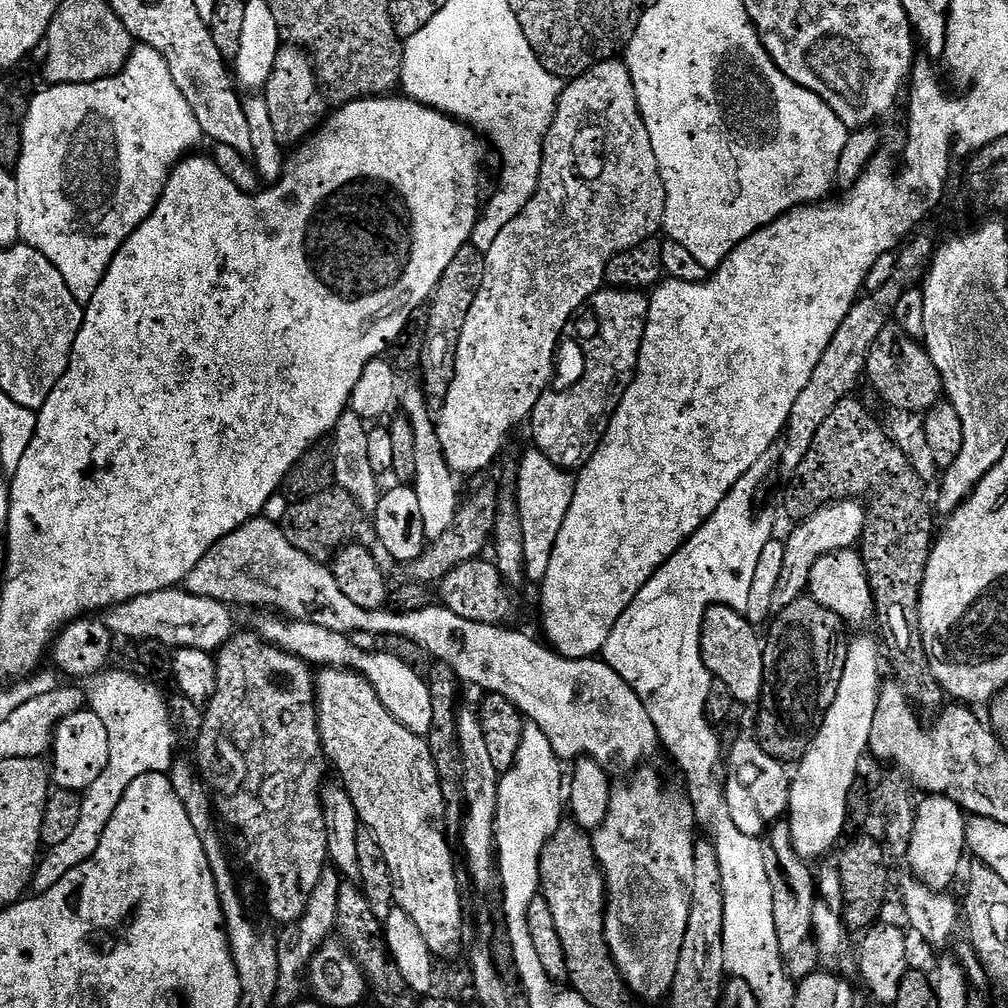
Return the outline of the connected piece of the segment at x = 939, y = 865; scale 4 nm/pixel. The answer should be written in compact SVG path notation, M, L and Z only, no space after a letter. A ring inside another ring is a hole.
M928 794L920 809L915 809L912 837L908 839L906 861L912 867L911 875L933 890L951 889L952 879L960 868L960 859L966 856L964 830L966 813L951 796Z

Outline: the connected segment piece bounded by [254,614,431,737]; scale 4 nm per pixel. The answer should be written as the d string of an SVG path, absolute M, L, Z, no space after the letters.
M280 614L264 615L268 616L260 616L257 618L254 632L266 643L289 652L289 654L298 657L309 666L317 666L316 664L320 664L319 666L347 668L360 673L360 675L368 681L368 685L376 692L382 702L382 706L386 706L386 710L390 710L390 714L394 714L394 718L398 718L398 722L402 722L402 726L406 726L406 730L410 730L419 736L427 737L431 726L431 694L425 677L421 675L421 673L414 671L410 666L406 666L406 662L402 662L391 651L363 652L363 650L352 641L355 639L349 638L343 632L326 630L326 626L318 626L314 622L306 622L305 620L288 619Z

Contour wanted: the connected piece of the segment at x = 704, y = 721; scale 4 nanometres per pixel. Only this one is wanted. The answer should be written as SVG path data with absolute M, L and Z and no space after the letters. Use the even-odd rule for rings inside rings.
M765 458L754 462L750 470L718 502L714 514L704 521L699 529L660 568L653 572L651 578L642 586L642 590L632 600L631 606L618 618L606 638L602 653L605 664L615 672L642 698L650 718L660 735L660 743L676 759L678 767L684 771L684 780L688 783L688 800L696 811L696 816L708 827L710 843L716 850L722 894L724 895L724 925L722 938L725 948L725 966L729 977L736 977L746 982L756 996L760 1006L766 1004L791 1005L796 996L793 977L784 967L784 959L778 950L778 935L774 928L774 907L771 898L770 875L767 874L769 857L765 845L750 834L742 834L730 818L730 810L724 801L724 786L716 781L716 767L722 764L722 748L716 738L716 732L706 713L706 698L714 683L712 673L700 656L700 629L704 612L714 604L725 604L734 611L747 613L750 605L750 586L754 582L754 570L758 568L758 558L769 540L773 539L772 520L768 516L759 516L752 509L752 503L764 484L764 479L771 470L771 459Z

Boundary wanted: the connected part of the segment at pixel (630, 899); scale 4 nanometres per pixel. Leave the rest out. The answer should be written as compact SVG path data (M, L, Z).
M637 771L633 778L632 784L628 784L625 788L618 786L611 789L609 798L609 810L605 816L605 820L601 822L599 828L595 829L592 836L592 849L596 852L596 863L600 866L606 885L606 903L604 906L604 942L608 950L611 963L616 964L616 968L620 971L622 979L628 983L627 991L633 997L641 996L644 1000L660 1000L669 995L672 991L672 983L675 980L675 972L680 967L679 954L682 950L683 936L686 934L686 926L688 925L688 915L690 914L690 906L692 905L692 875L694 874L694 854L696 853L696 844L690 833L684 829L684 820L678 813L672 809L672 804L668 801L668 796L664 793L664 784L652 772Z

